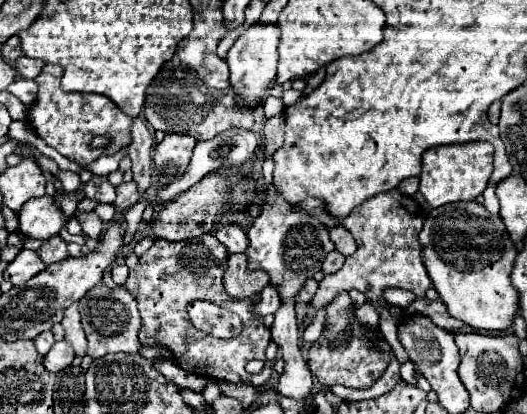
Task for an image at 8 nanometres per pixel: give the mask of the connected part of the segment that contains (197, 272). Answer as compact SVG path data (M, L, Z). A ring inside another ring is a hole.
M214 234L200 236L198 240L182 240L178 244L168 240L154 240L152 248L130 270L130 276L124 284L134 294L142 316L138 340L146 348L166 346L172 352L176 364L186 372L238 384L244 384L248 378L252 386L262 386L272 374L272 362L268 362L264 356L264 350L270 342L270 330L262 324L260 316L252 314L258 296L252 296L250 300L230 300L230 296L226 296L222 284L226 260L228 252L222 244L218 244ZM194 300L210 300L236 312L242 318L242 332L232 340L222 340L199 332L186 316L186 306ZM254 358L260 358L266 364L260 374L246 372L246 364Z

